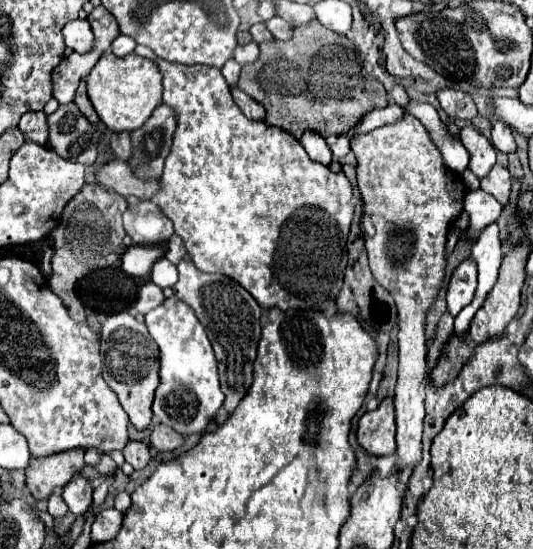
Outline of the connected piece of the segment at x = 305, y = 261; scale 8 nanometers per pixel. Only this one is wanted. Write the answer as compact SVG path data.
M136 46L134 52L138 56L144 56L148 60L156 62L156 66L162 72L162 78L164 78L162 104L170 106L176 112L174 144L172 144L172 150L166 158L164 174L160 178L160 190L150 200L172 220L174 232L184 240L186 252L190 254L194 266L200 272L224 274L224 276L236 280L240 286L244 286L256 298L256 302L264 310L268 310L272 306L278 306L280 310L288 310L288 308L302 308L304 310L304 308L308 308L308 310L320 310L326 316L332 316L336 312L336 296L342 288L342 276L344 276L344 268L346 268L346 260L348 260L346 238L348 238L348 230L350 230L350 222L352 222L352 214L354 214L352 186L350 186L348 178L344 176L344 172L332 172L328 166L312 162L310 156L306 154L306 150L302 148L302 144L292 134L288 134L286 130L270 126L262 120L246 118L242 114L242 110L232 102L230 86L224 80L220 70L214 70L210 66L182 66L182 64L176 64L176 62L172 64L172 62L156 58L156 54L152 54L150 48L146 48L146 46Z

